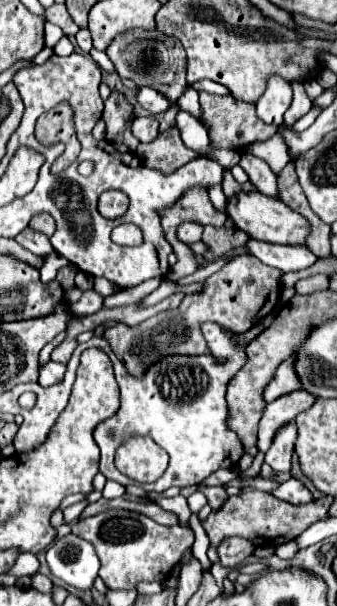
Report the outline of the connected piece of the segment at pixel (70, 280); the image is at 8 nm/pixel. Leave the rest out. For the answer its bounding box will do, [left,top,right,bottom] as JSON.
[59,264,79,290]

